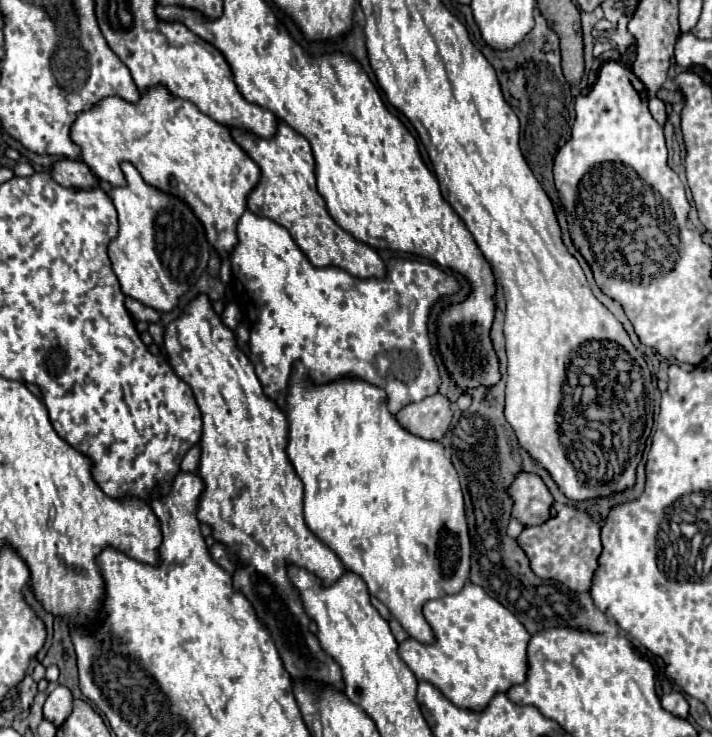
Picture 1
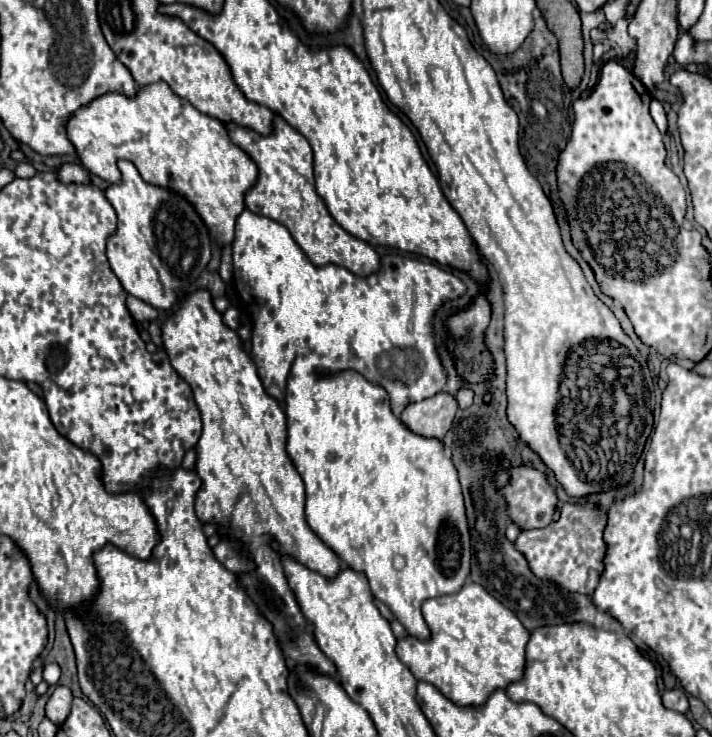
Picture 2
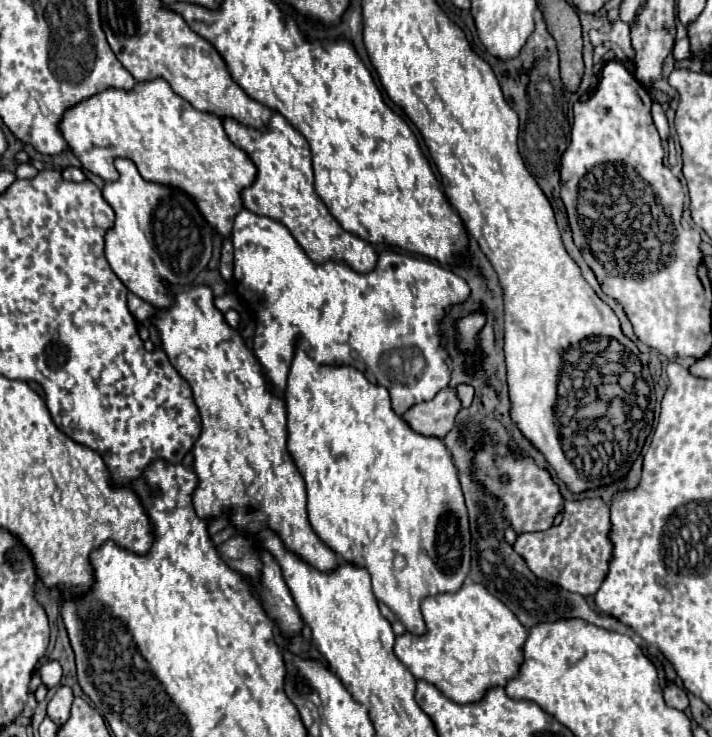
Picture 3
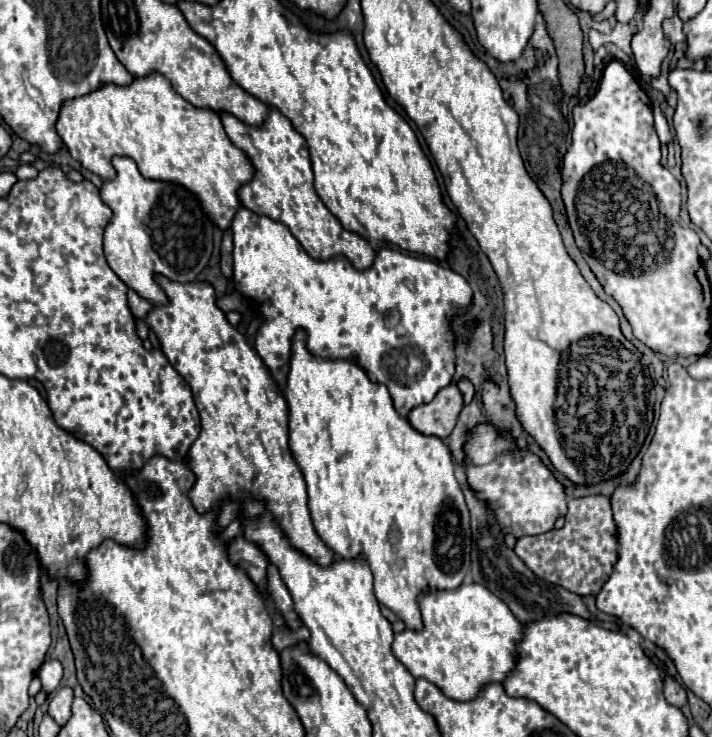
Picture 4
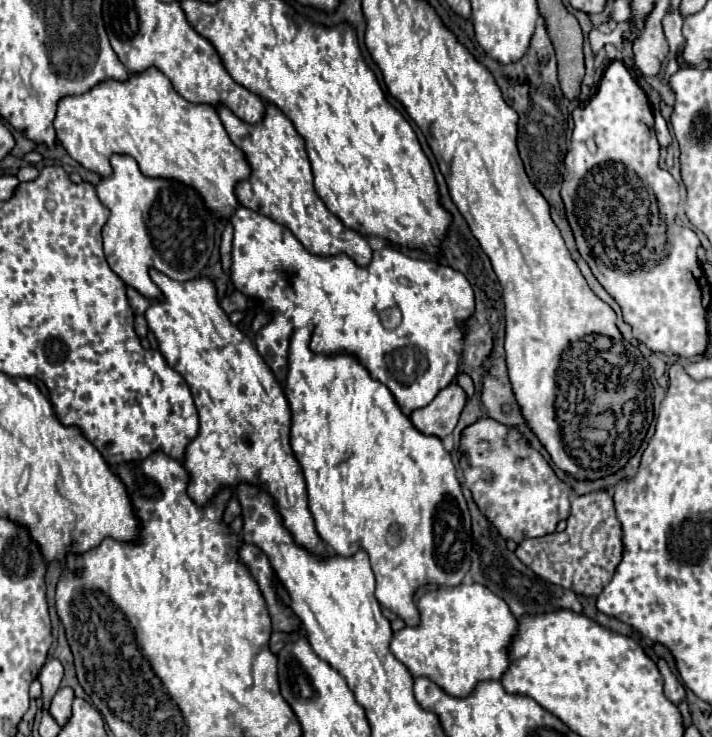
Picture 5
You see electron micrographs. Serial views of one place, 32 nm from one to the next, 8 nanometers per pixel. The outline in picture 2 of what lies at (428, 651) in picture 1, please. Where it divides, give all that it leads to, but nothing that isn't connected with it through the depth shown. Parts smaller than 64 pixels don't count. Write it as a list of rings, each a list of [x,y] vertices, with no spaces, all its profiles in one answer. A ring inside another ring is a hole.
[[[472,582],[456,594],[428,598],[424,600],[422,608],[424,620],[430,628],[430,636],[426,640],[404,636],[396,644],[398,658],[410,668],[416,680],[426,680],[434,684],[448,700],[454,700],[454,704],[482,704],[482,700],[486,700],[486,696],[490,696],[494,688],[506,688],[506,684],[522,676],[522,664],[526,662],[524,650],[530,634],[514,616],[514,612],[510,612],[502,602],[490,596],[480,584]]]

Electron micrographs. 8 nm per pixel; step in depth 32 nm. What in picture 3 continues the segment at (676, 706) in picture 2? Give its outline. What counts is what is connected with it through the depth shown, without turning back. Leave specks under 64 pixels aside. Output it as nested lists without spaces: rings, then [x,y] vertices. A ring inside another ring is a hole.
[[[668,684],[664,688],[664,700],[666,700],[666,704],[670,704],[672,708],[678,708],[678,710],[684,710],[688,706],[686,690],[676,686],[676,684]]]

